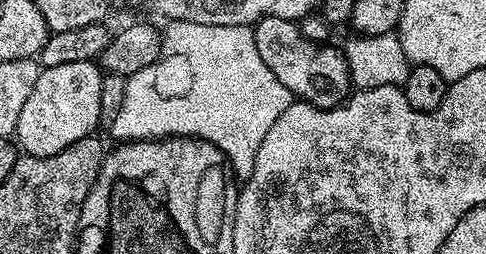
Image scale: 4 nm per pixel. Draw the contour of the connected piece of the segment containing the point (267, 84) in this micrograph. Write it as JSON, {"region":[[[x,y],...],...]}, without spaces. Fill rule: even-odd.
{"region":[[[171,20],[165,26],[167,28],[162,32],[162,45],[156,62],[125,77],[123,105],[108,124],[111,134],[118,142],[164,140],[168,136],[193,136],[207,140],[226,155],[231,173],[244,182],[252,174],[252,166],[256,166],[256,150],[260,150],[264,134],[268,134],[276,118],[288,110],[292,95],[260,58],[256,44],[250,44],[254,37],[253,27],[245,24],[204,26],[183,20]]]}

